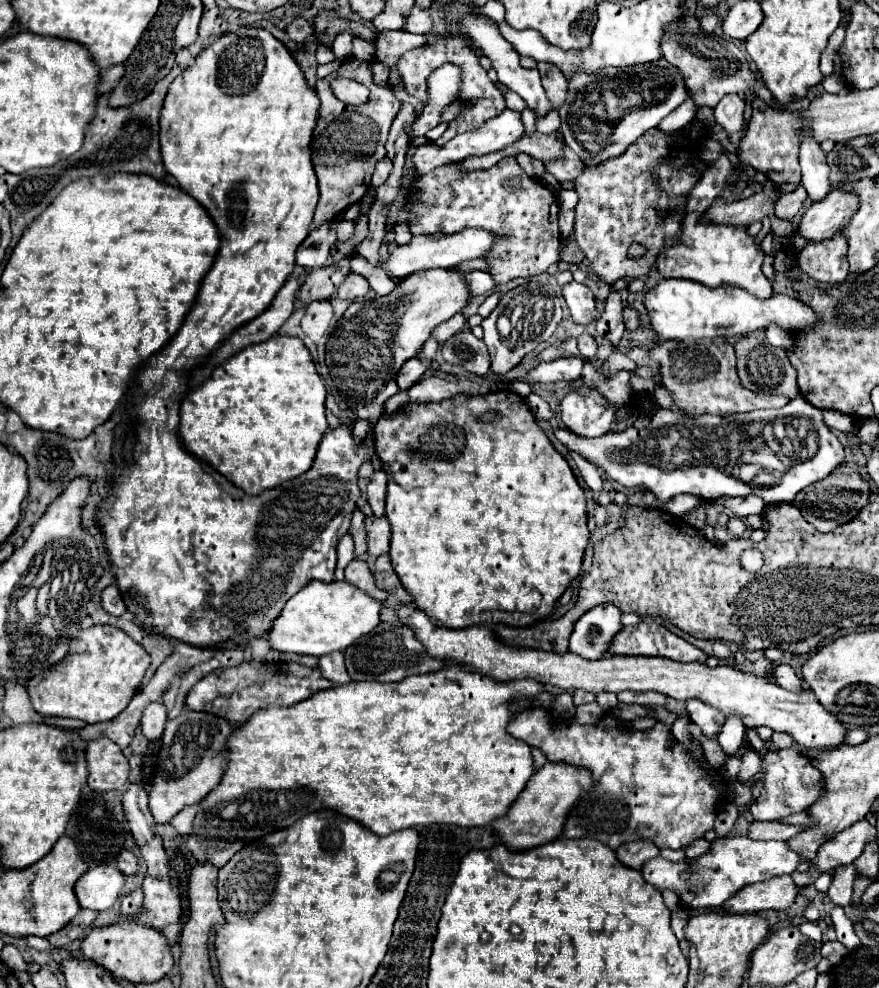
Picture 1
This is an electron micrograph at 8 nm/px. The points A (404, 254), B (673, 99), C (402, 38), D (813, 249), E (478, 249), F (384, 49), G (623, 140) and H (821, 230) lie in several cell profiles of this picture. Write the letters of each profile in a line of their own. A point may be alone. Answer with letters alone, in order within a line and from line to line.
A E
B G
C F
D
H

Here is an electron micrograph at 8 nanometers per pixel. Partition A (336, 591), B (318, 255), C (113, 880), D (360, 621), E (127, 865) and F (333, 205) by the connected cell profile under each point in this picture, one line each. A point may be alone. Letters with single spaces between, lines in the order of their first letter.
A D
B
C
E
F

